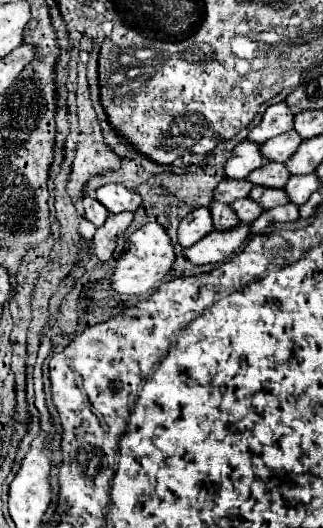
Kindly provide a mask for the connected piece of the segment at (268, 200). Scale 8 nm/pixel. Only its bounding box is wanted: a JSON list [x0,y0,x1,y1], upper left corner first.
[248,186,288,210]

